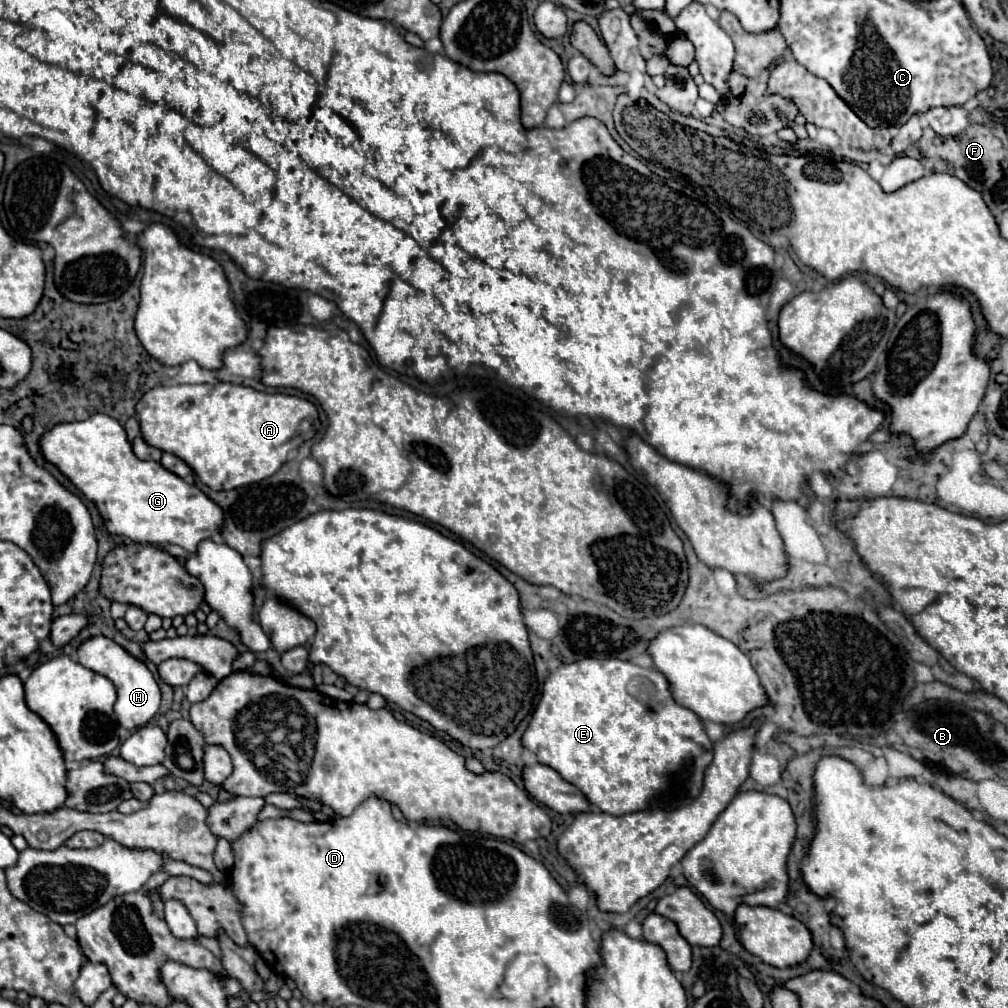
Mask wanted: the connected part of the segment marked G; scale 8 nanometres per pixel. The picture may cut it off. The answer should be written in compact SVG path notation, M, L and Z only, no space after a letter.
M98 413L86 421L60 423L42 437L42 453L86 495L86 499L96 503L110 533L126 535L136 543L172 543L184 547L188 553L196 553L200 541L212 539L224 529L224 511L218 503L214 503L194 483L164 469L158 461L140 461L132 451L124 427L108 415Z

